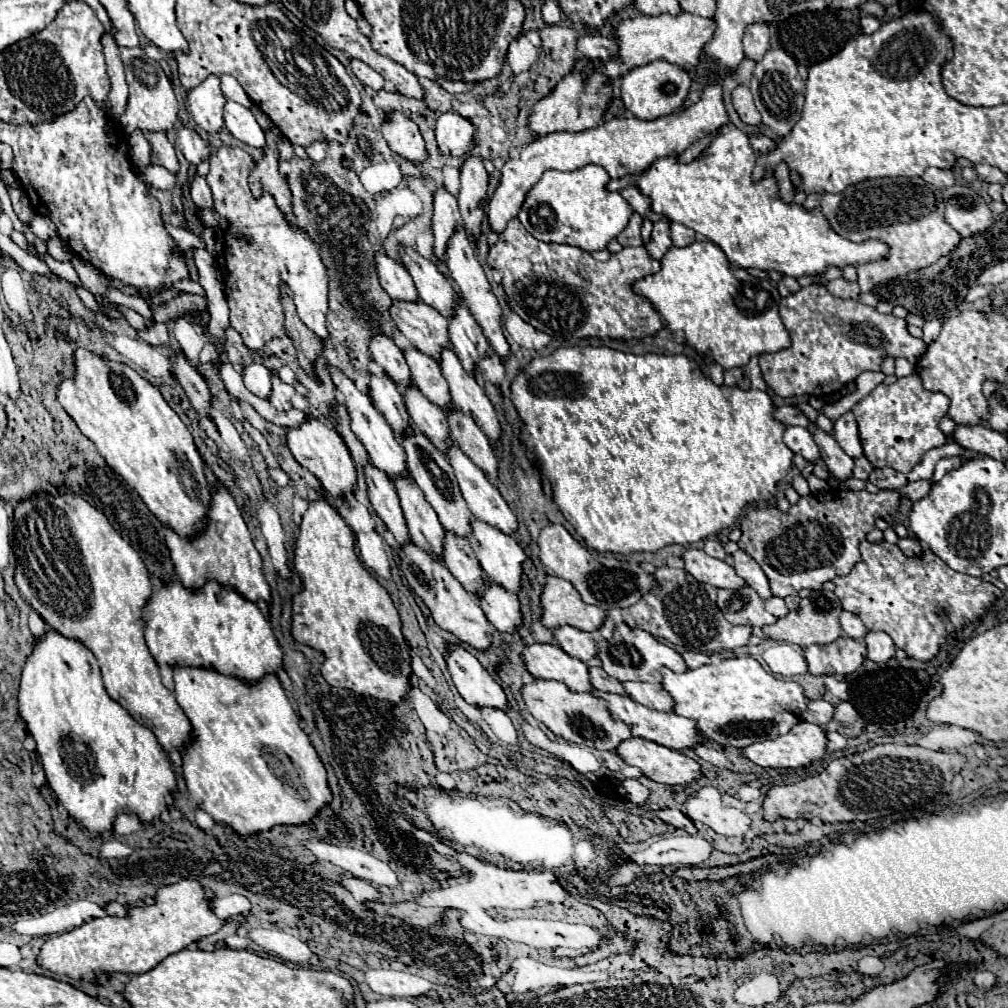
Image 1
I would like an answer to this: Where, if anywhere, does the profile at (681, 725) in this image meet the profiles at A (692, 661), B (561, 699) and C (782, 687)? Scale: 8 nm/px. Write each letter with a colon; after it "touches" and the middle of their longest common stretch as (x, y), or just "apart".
A: apart
B: touches (610, 713)
C: touches (692, 720)

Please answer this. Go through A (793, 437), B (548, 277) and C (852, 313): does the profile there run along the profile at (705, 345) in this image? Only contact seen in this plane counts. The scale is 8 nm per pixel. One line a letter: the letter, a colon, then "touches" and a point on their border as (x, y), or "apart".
A: apart
B: touches (645, 298)
C: touches (786, 330)

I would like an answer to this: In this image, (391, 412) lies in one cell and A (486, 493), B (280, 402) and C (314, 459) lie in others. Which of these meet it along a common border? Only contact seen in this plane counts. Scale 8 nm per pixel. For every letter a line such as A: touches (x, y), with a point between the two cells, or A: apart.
A: apart
B: apart
C: apart

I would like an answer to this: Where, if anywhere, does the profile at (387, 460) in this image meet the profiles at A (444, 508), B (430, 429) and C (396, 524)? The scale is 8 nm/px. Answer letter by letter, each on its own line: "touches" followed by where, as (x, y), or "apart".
A: touches (404, 454)
B: apart
C: touches (381, 470)

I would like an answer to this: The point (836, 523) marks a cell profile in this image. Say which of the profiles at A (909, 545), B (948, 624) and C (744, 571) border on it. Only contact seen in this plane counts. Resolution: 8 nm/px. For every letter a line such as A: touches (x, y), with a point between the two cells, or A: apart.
A: apart
B: touches (855, 564)
C: touches (760, 568)

